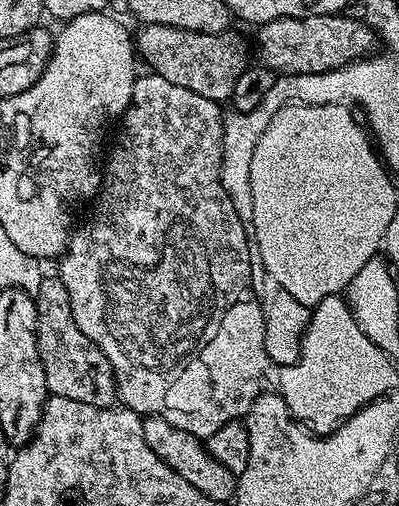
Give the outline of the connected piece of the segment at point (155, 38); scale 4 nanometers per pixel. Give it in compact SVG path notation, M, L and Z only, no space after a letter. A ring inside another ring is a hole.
M142 25L136 33L136 53L146 60L146 65L155 77L168 79L176 87L188 87L204 99L219 103L230 101L236 87L236 79L244 75L247 65L252 61L252 45L235 31L225 33L201 33L184 31L171 25Z

